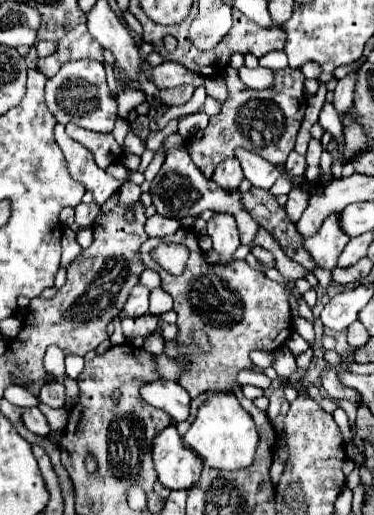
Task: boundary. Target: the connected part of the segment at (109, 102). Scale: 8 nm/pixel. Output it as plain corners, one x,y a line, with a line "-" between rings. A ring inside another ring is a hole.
74,60
64,64
60,72
46,82
46,104
60,124
74,122
92,132
110,132
118,116
116,100
110,98
110,90
106,86
104,66
94,60

